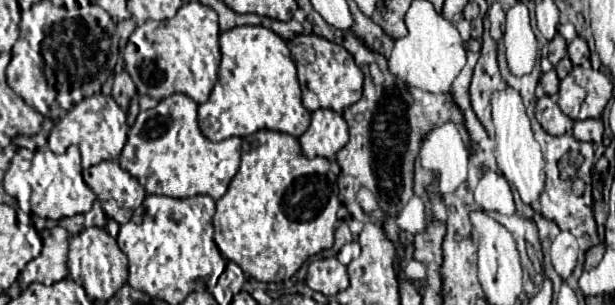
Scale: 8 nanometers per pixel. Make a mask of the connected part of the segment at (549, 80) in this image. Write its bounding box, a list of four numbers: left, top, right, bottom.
[539,70,559,96]

